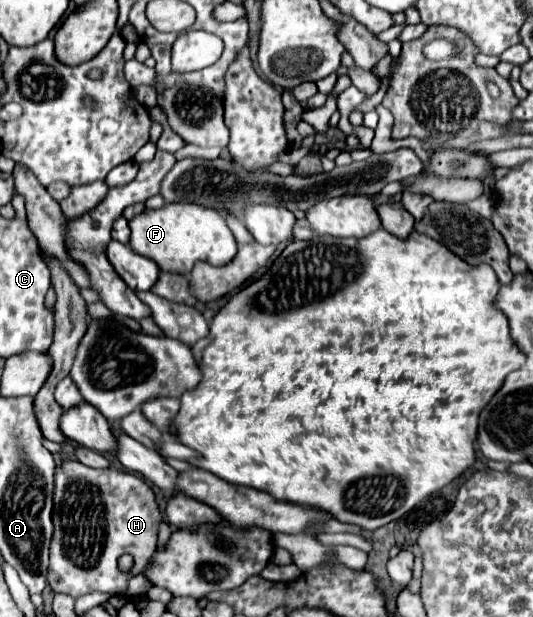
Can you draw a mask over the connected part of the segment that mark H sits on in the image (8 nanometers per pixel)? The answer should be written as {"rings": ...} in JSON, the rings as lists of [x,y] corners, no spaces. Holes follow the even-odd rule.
{"rings":[[[67,460],[55,470],[55,490],[53,490],[53,540],[51,540],[51,562],[49,562],[49,574],[47,582],[53,588],[53,592],[63,592],[73,598],[79,598],[89,592],[111,592],[111,594],[123,594],[127,588],[127,580],[137,576],[149,556],[155,552],[158,541],[159,523],[163,515],[153,490],[145,484],[145,480],[137,478],[131,472],[121,472],[115,468],[107,470],[95,470],[89,468],[77,460]],[[123,554],[131,554],[135,558],[135,564],[129,572],[121,572],[117,566],[117,560]]]}

